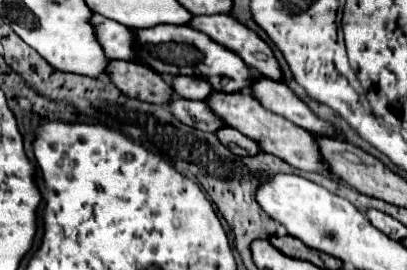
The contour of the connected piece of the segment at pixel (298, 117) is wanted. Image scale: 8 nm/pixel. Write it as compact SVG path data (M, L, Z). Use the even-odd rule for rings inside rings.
M259 74L259 78L255 78L255 86L251 88L251 96L255 100L259 100L259 104L263 108L267 108L267 110L271 110L271 112L295 122L297 126L303 126L309 132L335 138L333 126L329 122L319 120L305 106L305 102L301 102L285 84Z

